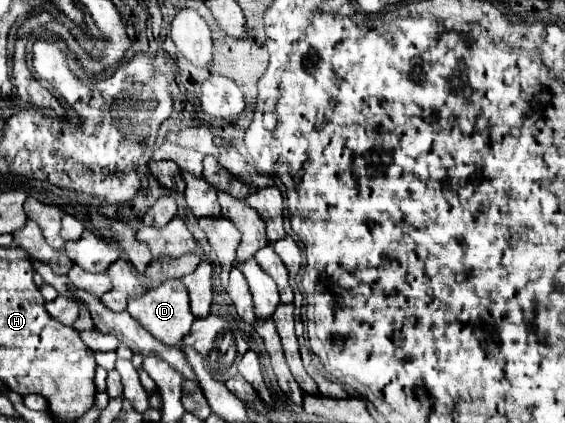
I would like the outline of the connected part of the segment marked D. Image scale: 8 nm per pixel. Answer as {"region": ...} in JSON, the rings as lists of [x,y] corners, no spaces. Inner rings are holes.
{"region":[[[166,279],[162,285],[148,289],[142,295],[130,297],[128,299],[128,311],[144,329],[150,329],[150,333],[154,333],[154,337],[158,337],[166,345],[180,345],[182,339],[190,333],[192,321],[196,319],[190,311],[186,287],[180,279]]]}

